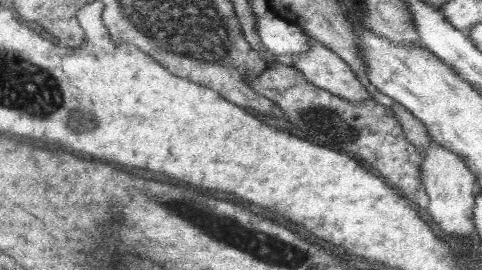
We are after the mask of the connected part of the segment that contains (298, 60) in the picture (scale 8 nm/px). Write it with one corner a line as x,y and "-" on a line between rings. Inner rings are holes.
312,36
308,39
308,44
310,46
307,51
293,55
292,59
294,66
307,78
309,83
325,89
325,91
330,91
333,95
342,97
347,101
365,101
371,98
369,92
351,71
349,65
336,53
333,53
333,50
325,47
320,41
313,39

